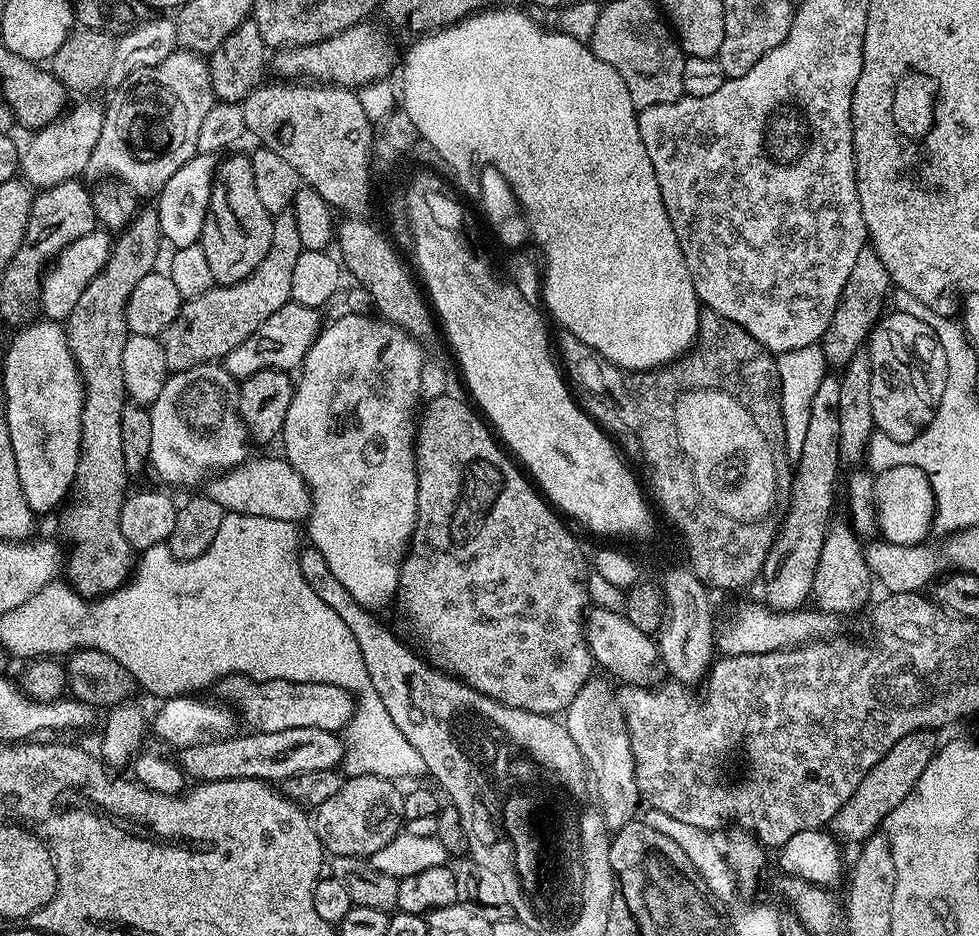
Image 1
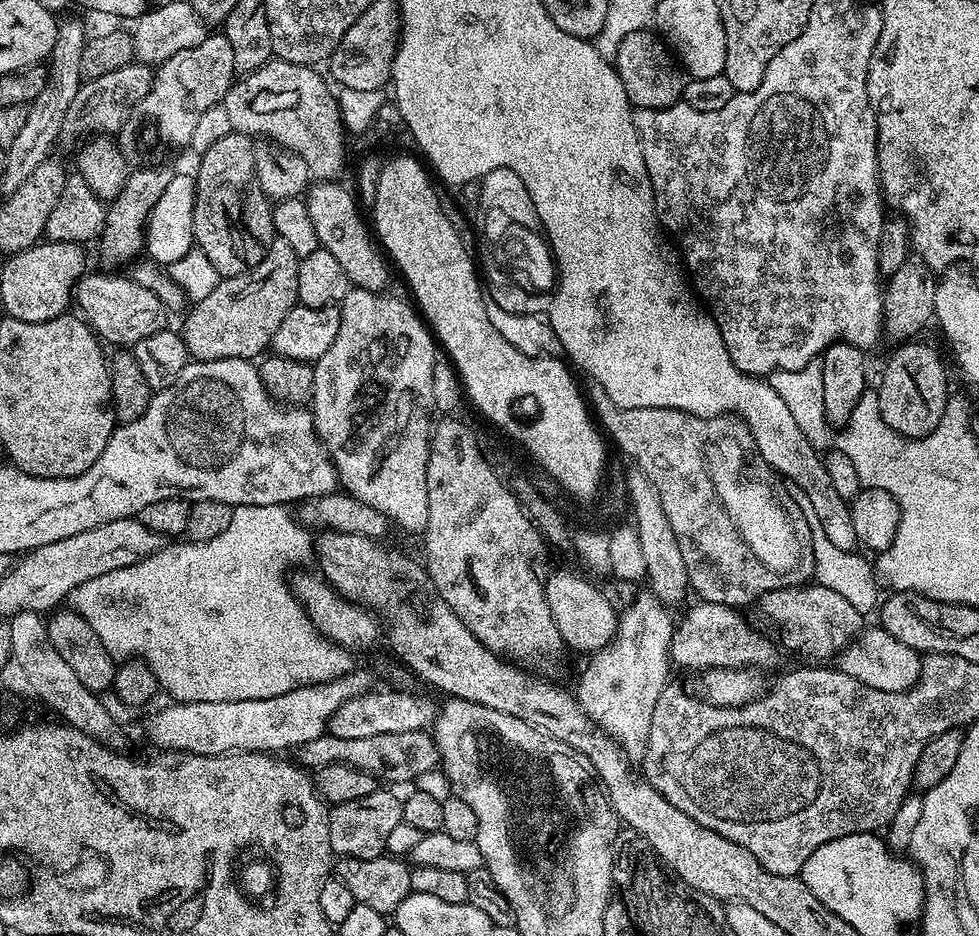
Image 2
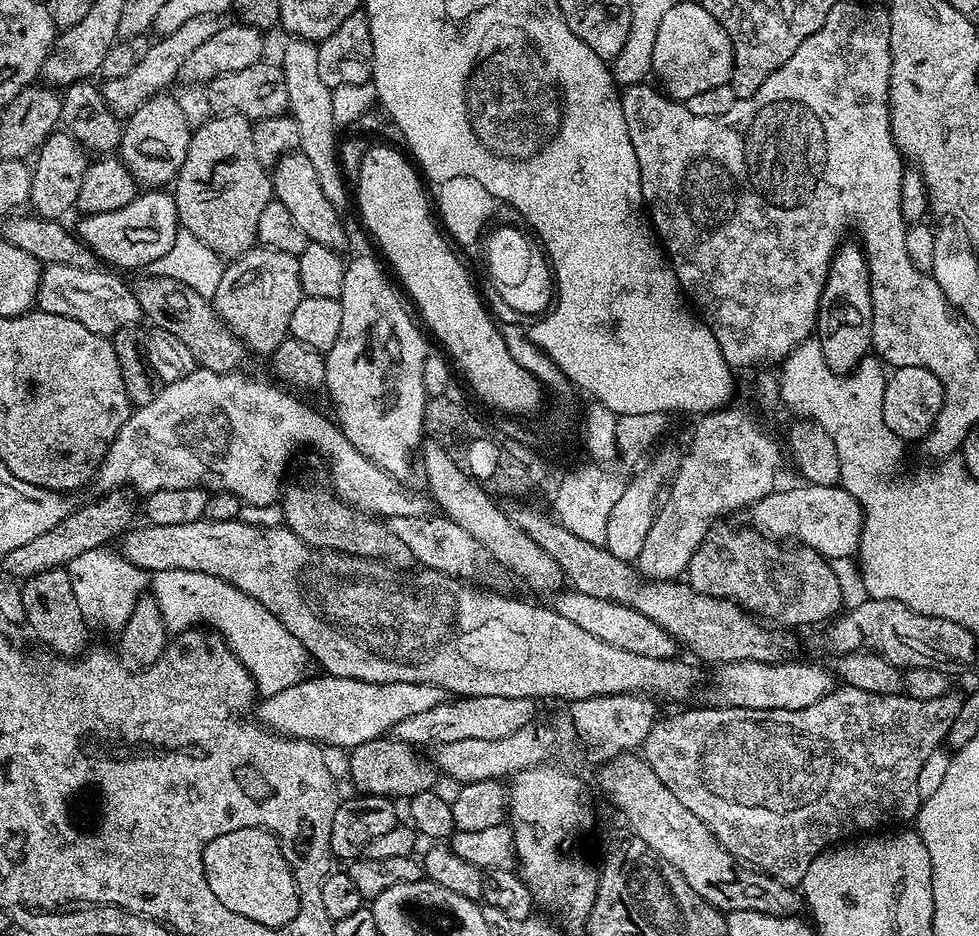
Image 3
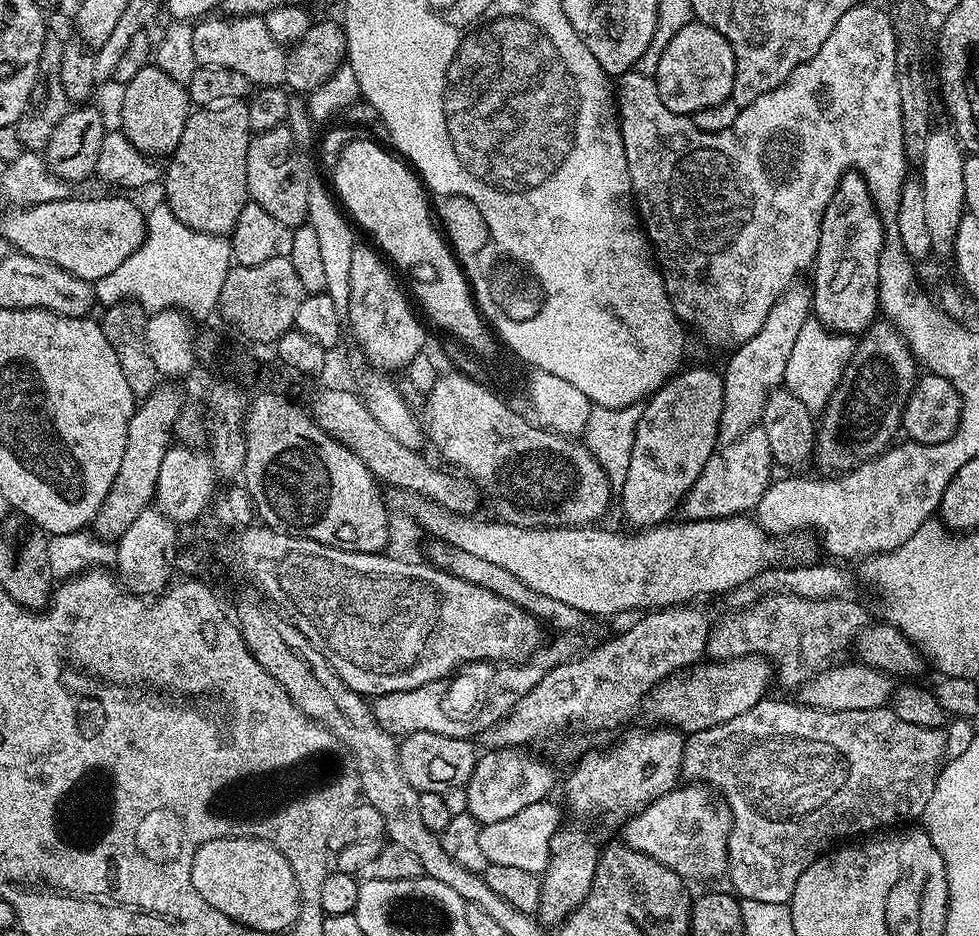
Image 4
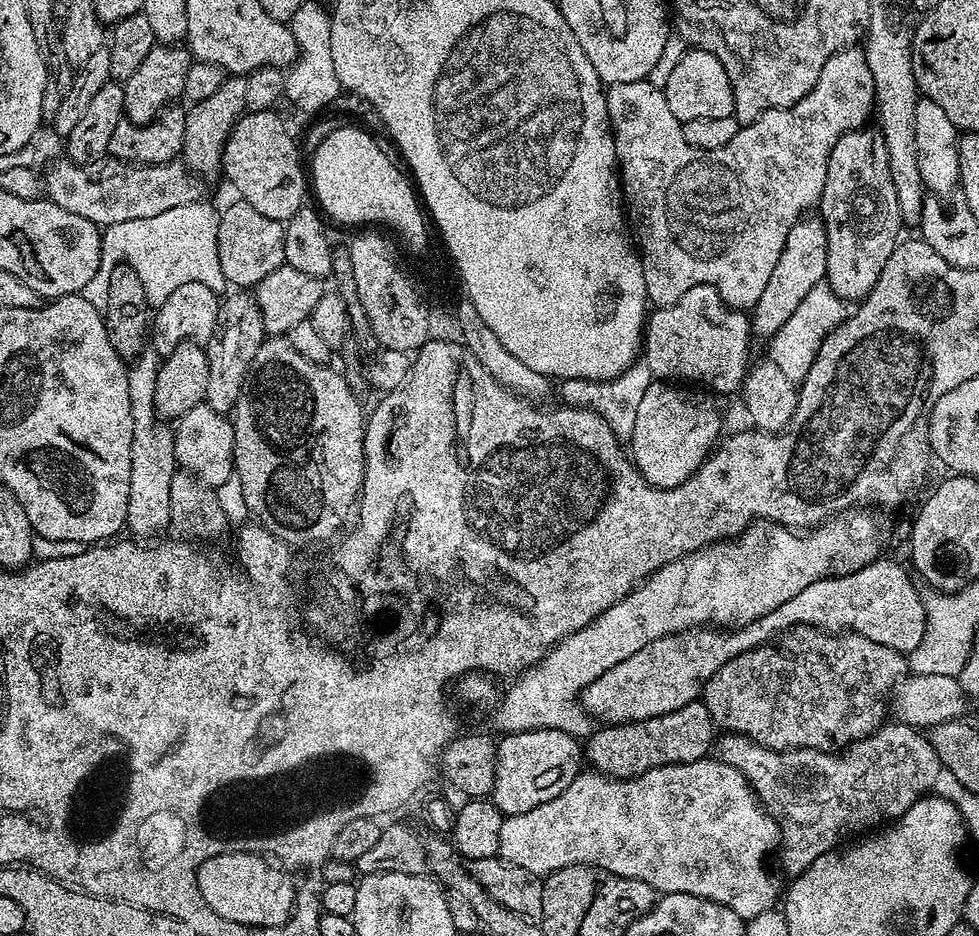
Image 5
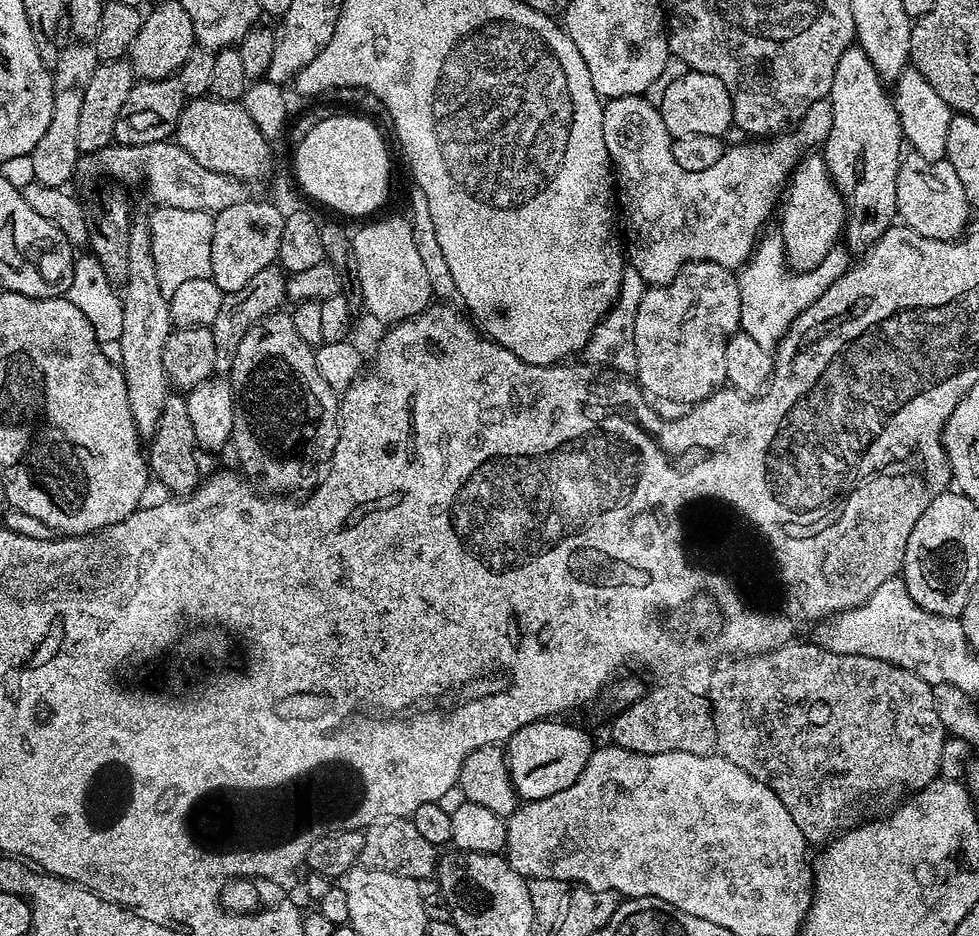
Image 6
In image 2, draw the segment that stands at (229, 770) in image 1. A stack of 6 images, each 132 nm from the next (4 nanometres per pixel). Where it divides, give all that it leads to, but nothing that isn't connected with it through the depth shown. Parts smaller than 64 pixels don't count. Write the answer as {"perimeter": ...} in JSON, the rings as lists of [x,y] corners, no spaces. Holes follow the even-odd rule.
{"perimeter":[[[424,730],[398,734],[374,734],[374,738],[361,740],[325,734],[300,745],[298,753],[300,753],[299,763],[308,770],[331,764],[353,764],[355,768],[361,768],[381,781],[393,780],[396,784],[402,783],[403,780],[416,780],[419,776],[427,777],[435,773],[441,763],[440,751],[432,741],[431,735]]]}

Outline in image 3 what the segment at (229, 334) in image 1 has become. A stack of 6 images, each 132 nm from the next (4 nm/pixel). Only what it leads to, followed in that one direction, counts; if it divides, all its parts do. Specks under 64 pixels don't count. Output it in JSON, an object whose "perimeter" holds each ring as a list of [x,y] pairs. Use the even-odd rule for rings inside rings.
{"perimeter":[[[257,246],[246,254],[237,256],[225,267],[222,282],[218,282],[218,290],[210,297],[210,303],[221,322],[228,327],[232,335],[242,341],[249,353],[264,352],[264,354],[270,354],[281,342],[289,339],[290,318],[294,314],[294,306],[298,306],[301,298],[296,257],[286,254],[282,250]]]}

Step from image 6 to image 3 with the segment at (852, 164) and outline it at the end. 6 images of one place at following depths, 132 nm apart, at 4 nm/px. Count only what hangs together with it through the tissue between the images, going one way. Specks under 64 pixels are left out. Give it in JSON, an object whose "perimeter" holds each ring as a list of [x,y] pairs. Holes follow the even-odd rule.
{"perimeter":[[[841,243],[832,255],[814,329],[815,339],[822,346],[822,358],[826,358],[826,366],[839,376],[857,371],[861,367],[860,359],[872,348],[872,291],[868,281],[868,260],[859,243],[848,243]]]}

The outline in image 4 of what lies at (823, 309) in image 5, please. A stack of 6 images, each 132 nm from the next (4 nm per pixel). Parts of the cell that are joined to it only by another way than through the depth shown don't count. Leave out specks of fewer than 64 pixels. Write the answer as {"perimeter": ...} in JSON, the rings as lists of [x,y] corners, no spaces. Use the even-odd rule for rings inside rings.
{"perimeter":[[[815,318],[802,322],[802,330],[798,330],[798,338],[794,341],[794,350],[790,350],[790,358],[786,358],[783,387],[795,398],[800,398],[813,414],[819,413],[828,404],[832,389],[843,376],[844,367],[856,349],[856,341],[857,337],[832,332]]]}

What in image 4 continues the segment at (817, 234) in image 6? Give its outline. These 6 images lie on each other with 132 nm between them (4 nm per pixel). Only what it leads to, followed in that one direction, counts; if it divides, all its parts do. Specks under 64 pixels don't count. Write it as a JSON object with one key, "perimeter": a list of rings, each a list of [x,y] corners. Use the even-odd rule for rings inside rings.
{"perimeter":[[[807,283],[791,284],[770,306],[762,330],[731,353],[728,365],[722,368],[724,393],[722,418],[716,439],[716,448],[710,454],[698,482],[684,495],[682,514],[684,520],[706,520],[722,516],[748,514],[756,507],[762,494],[774,479],[774,461],[769,439],[763,429],[763,407],[768,393],[784,383],[786,358],[794,350],[794,341],[802,322],[813,315],[812,290]]]}

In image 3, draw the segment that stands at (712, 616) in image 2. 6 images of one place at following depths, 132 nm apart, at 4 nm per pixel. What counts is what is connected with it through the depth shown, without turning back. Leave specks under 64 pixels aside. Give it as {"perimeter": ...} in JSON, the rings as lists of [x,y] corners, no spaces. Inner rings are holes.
{"perimeter":[[[561,590],[551,597],[551,607],[555,608],[562,618],[570,618],[570,622],[582,626],[594,638],[602,638],[602,642],[610,642],[610,646],[618,646],[618,650],[626,650],[634,654],[642,654],[646,658],[666,660],[677,655],[677,641],[658,622],[646,618],[646,614],[638,614],[633,608],[619,604],[613,600],[590,598],[590,594],[582,594],[575,590]]]}

